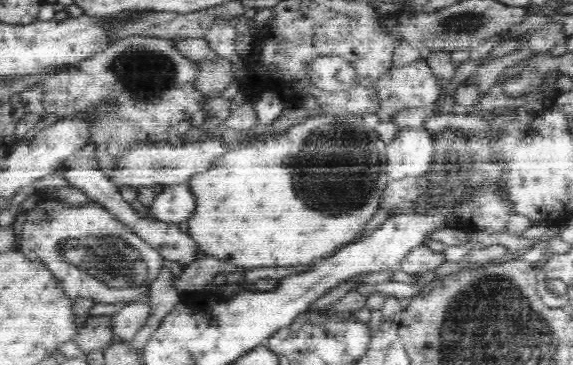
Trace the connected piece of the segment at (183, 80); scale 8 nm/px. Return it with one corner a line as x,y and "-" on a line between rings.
133,35
117,38
105,50
68,70
41,75
37,84
21,90
19,96
27,114
32,113
44,117
48,113
54,112
60,118
71,116
73,112
83,110
83,108
99,102
103,96
116,98
120,102
118,113
103,115
95,122
90,138
90,142
98,150
105,150
105,152
115,156
117,152
121,152
123,148
133,146
133,144
164,142
165,137
162,135
165,135
165,130
171,126
176,126
181,120
189,119
197,110
202,109
203,97
193,87
195,74
197,74
195,63
181,55
171,45
169,39

